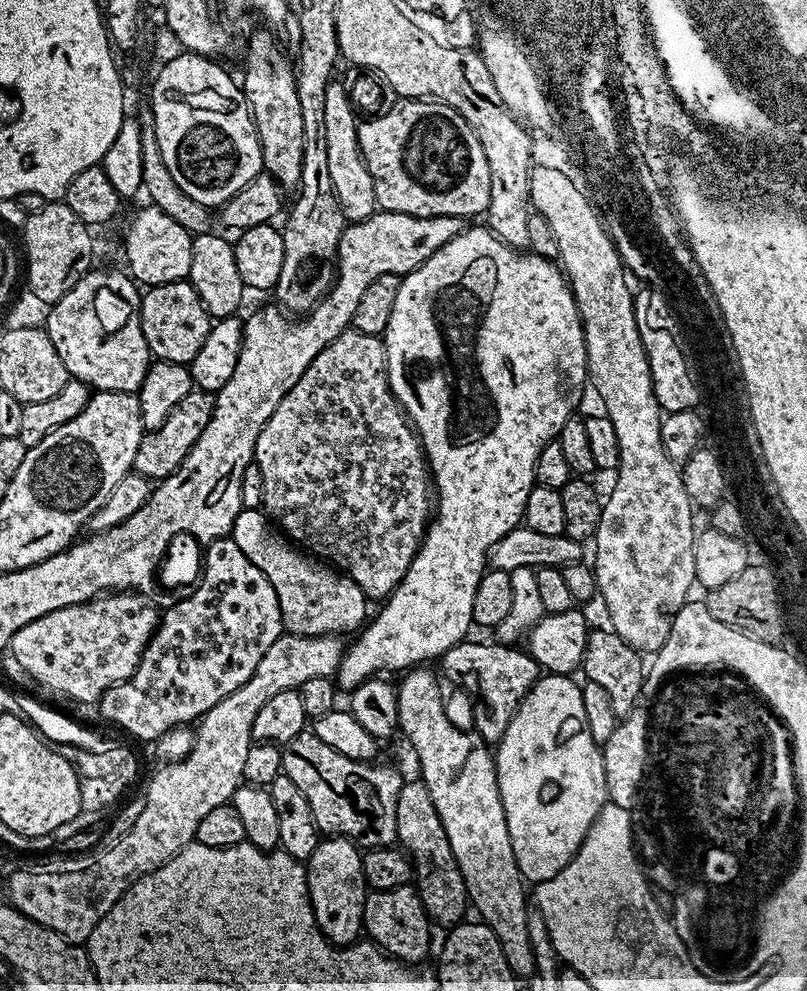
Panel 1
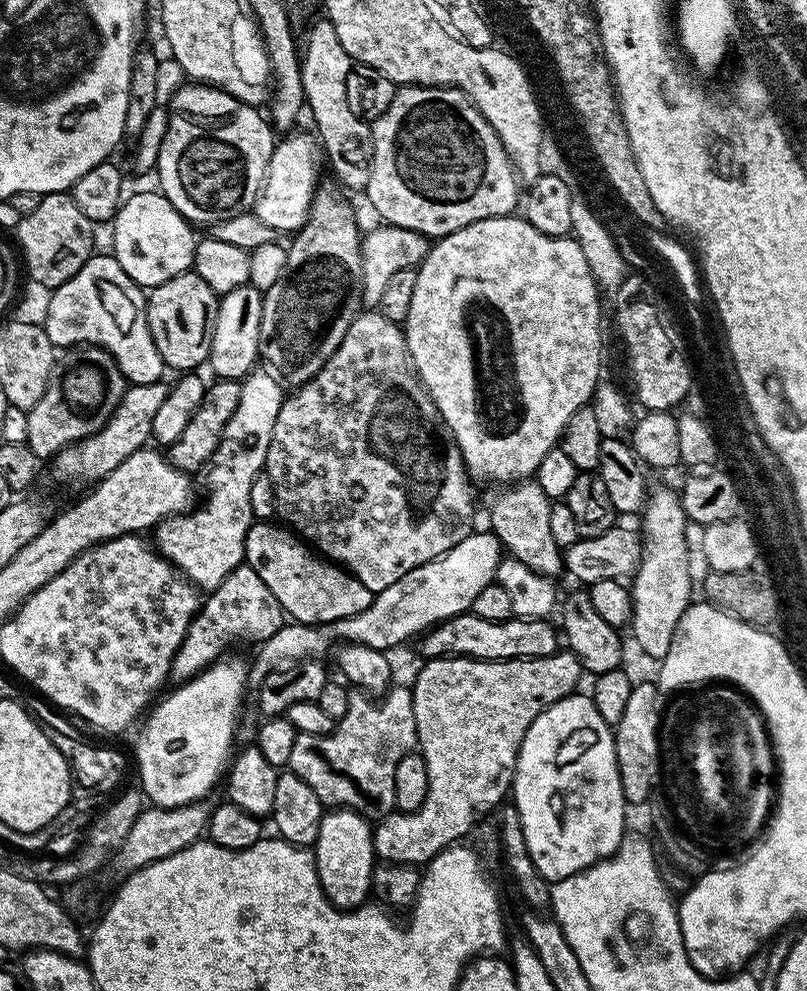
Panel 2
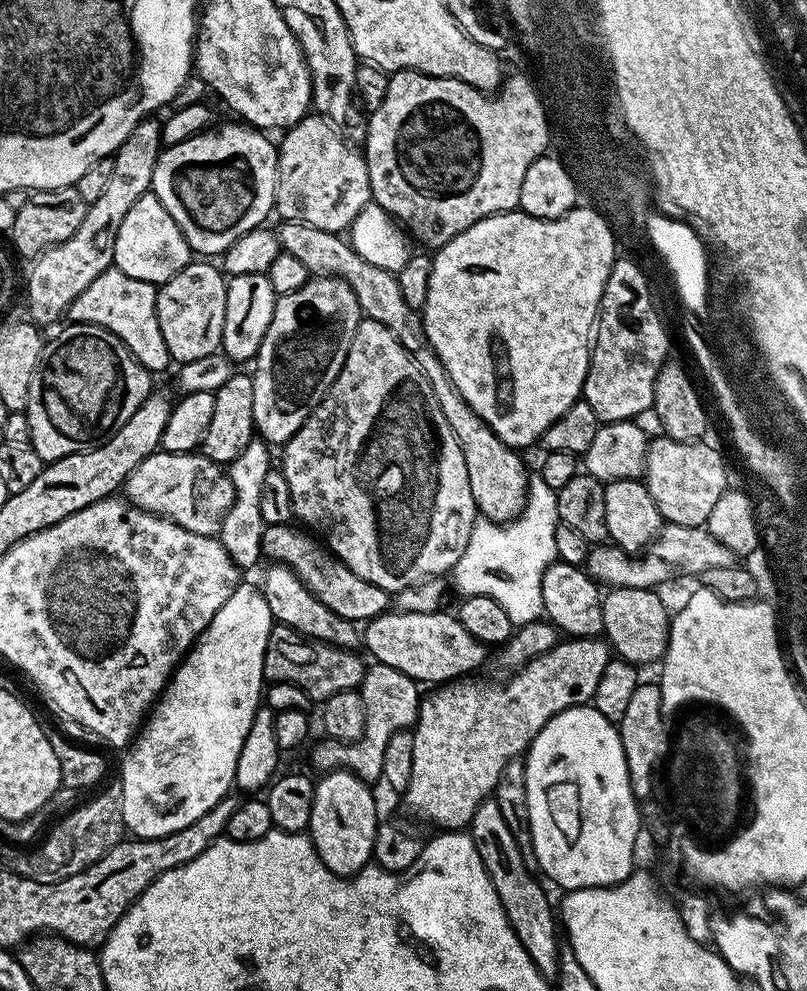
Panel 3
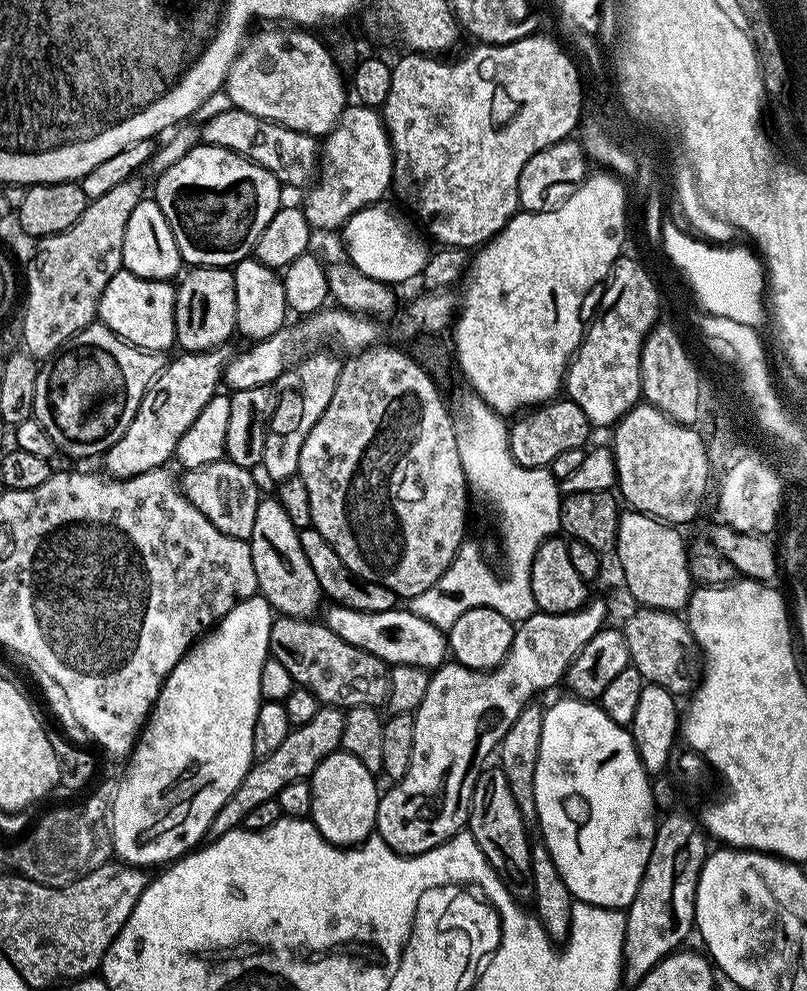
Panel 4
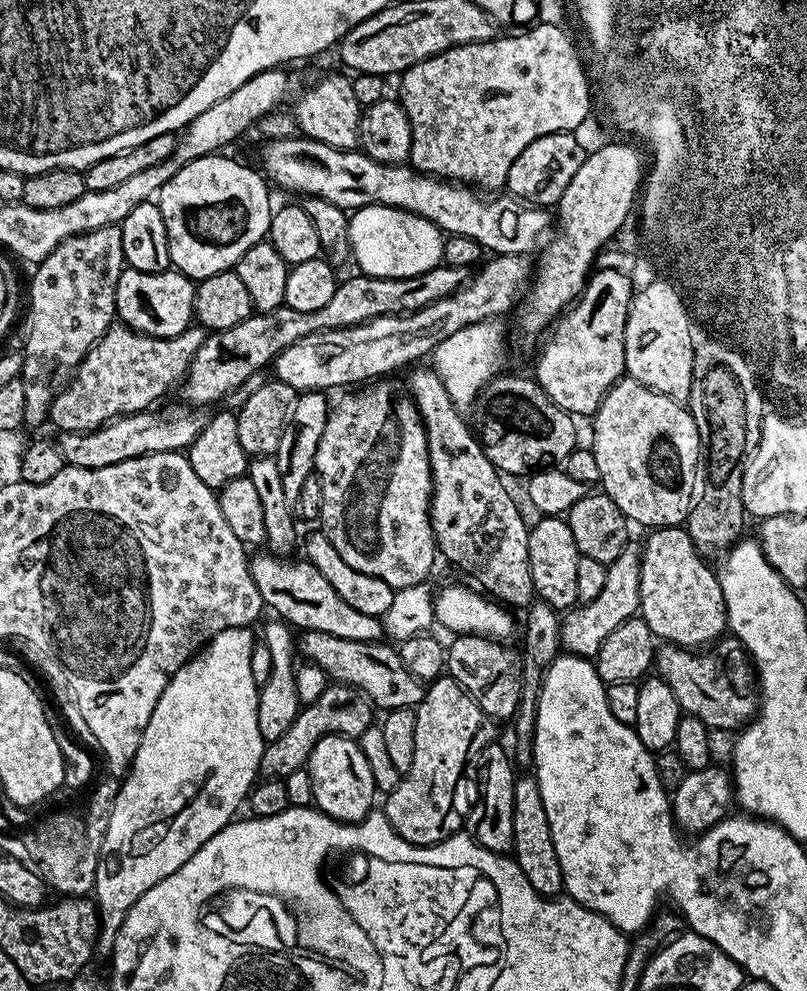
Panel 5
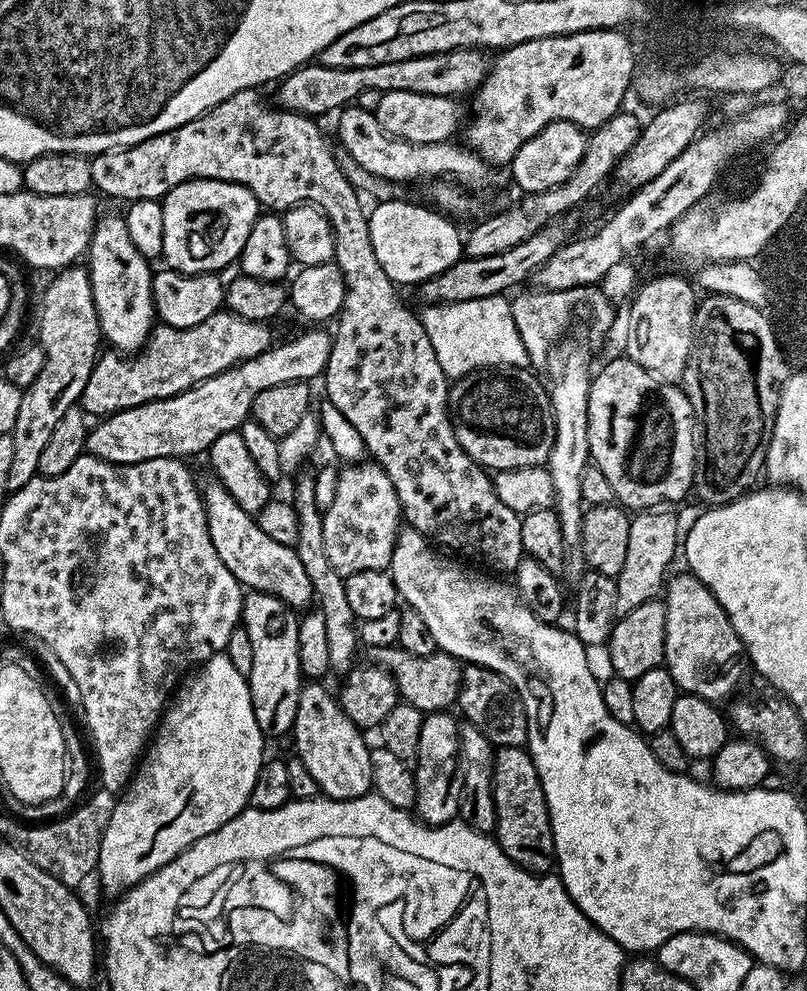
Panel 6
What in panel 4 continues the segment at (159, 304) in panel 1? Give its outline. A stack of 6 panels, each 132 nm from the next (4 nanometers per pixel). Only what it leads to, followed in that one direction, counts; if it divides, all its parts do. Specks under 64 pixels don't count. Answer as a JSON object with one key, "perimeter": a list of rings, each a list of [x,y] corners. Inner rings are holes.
{"perimeter":[[[196,266],[186,272],[179,277],[176,284],[174,306],[176,344],[185,352],[208,352],[211,348],[227,345],[229,343],[227,340],[236,332],[233,269]]]}

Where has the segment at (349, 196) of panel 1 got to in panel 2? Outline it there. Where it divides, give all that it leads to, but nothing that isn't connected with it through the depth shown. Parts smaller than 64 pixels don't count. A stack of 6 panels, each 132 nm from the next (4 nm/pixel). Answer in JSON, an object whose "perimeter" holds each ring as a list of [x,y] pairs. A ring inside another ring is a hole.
{"perimeter":[[[320,18],[304,38],[302,36],[300,73],[304,102],[307,111],[312,111],[312,120],[316,123],[315,135],[326,157],[327,167],[328,164],[332,167],[333,174],[349,188],[349,193],[363,193],[370,182],[374,142],[369,121],[358,115],[350,99],[350,77],[353,72],[354,61],[348,57],[346,50],[342,50],[342,42],[338,42],[334,26],[327,18]]]}

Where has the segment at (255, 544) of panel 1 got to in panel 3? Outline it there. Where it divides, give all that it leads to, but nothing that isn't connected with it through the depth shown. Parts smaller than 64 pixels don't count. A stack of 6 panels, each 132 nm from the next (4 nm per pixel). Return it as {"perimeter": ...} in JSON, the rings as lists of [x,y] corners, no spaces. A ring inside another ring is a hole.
{"perimeter":[[[292,524],[267,525],[262,534],[262,552],[267,559],[269,556],[269,561],[290,569],[307,586],[310,594],[318,598],[318,602],[330,606],[330,610],[334,610],[334,614],[342,618],[367,622],[389,611],[389,592],[358,578],[358,574],[354,574],[350,566],[333,556],[315,535],[309,534],[303,527]]]}

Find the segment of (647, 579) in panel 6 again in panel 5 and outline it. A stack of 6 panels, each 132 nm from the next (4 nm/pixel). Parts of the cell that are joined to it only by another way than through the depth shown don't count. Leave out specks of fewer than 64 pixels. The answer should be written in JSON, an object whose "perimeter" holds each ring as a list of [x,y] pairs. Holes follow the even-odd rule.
{"perimeter":[[[630,542],[622,550],[622,554],[618,554],[618,558],[614,558],[614,562],[608,565],[606,586],[602,586],[598,598],[594,598],[594,602],[573,607],[561,619],[560,642],[565,653],[594,658],[602,650],[602,642],[606,642],[606,638],[610,638],[610,634],[614,634],[618,626],[622,626],[639,613],[641,551],[639,543]]]}

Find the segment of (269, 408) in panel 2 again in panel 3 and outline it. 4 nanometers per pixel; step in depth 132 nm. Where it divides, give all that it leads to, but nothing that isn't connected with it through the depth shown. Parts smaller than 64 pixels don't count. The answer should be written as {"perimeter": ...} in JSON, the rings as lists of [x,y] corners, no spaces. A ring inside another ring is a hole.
{"perimeter":[[[254,438],[250,446],[246,446],[246,450],[242,450],[242,454],[234,458],[226,468],[228,476],[232,479],[236,497],[222,522],[218,539],[237,568],[241,570],[252,568],[262,560],[262,534],[266,525],[262,518],[262,506],[258,506],[258,502],[262,498],[262,482],[270,467],[268,452],[270,452],[269,445],[259,438]]]}

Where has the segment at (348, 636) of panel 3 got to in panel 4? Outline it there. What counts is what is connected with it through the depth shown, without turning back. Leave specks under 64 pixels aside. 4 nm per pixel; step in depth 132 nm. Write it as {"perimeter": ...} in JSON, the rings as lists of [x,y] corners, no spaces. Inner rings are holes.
{"perimeter":[[[261,498],[254,518],[252,537],[247,540],[254,558],[254,574],[259,595],[281,616],[312,618],[321,611],[322,593],[314,570],[302,554],[299,531],[290,522],[286,510],[274,498]],[[320,608],[320,609],[319,609]]]}

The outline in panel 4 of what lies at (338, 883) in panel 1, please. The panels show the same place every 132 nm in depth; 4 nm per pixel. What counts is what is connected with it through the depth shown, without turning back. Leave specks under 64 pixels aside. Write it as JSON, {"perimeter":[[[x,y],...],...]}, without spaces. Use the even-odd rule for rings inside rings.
{"perimeter":[[[343,750],[330,753],[322,758],[320,765],[310,777],[312,786],[311,822],[326,838],[326,842],[337,844],[339,848],[359,846],[373,835],[376,827],[376,811],[381,789],[376,789],[377,777],[354,754]]]}

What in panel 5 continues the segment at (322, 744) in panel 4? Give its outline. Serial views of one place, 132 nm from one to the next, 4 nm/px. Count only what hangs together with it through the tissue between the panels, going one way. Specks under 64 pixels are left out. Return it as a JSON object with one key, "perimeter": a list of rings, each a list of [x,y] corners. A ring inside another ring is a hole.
{"perimeter":[[[329,683],[326,690],[315,702],[303,705],[300,713],[290,722],[287,730],[279,738],[267,741],[260,759],[259,775],[266,780],[283,780],[294,770],[306,767],[310,754],[318,742],[327,736],[345,736],[359,741],[362,730],[366,730],[374,722],[374,705],[368,697],[363,696],[357,688],[349,684]]]}

